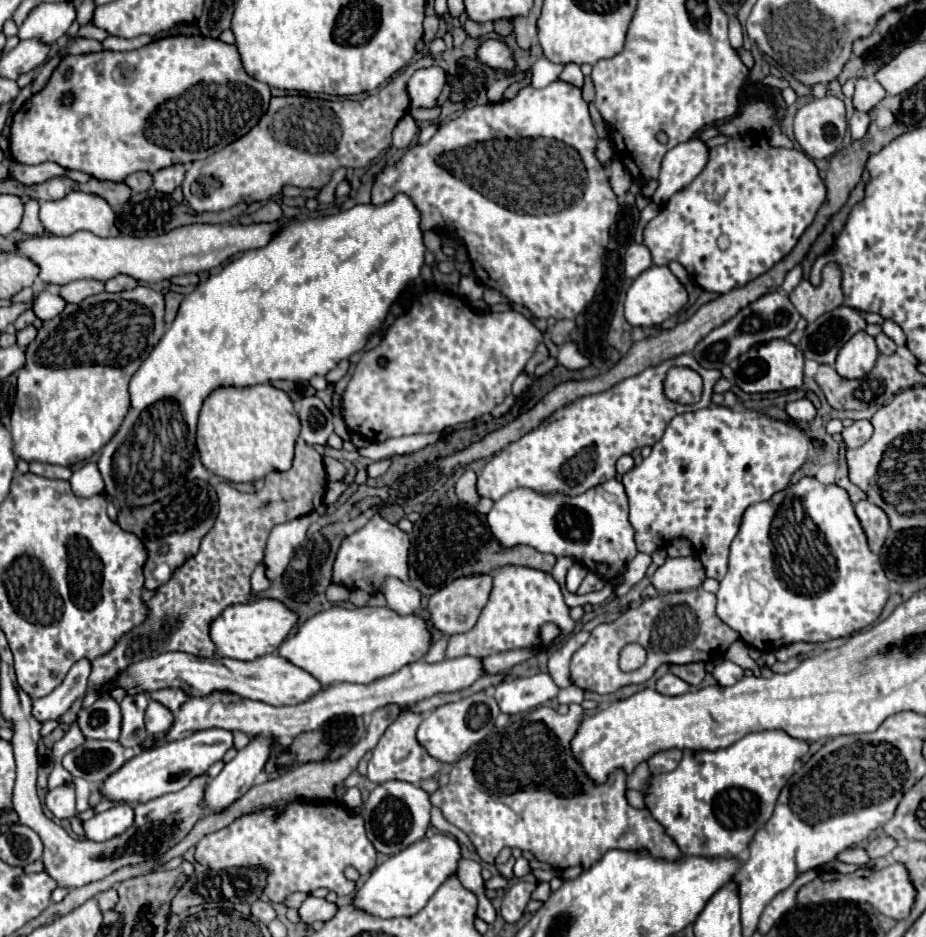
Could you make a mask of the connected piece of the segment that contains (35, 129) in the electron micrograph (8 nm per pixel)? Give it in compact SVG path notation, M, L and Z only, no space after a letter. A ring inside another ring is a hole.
M170 36L170 38L162 38L162 40L154 40L152 44L140 48L140 50L132 50L132 52L94 52L94 54L82 54L82 56L64 56L60 60L60 64L56 66L52 78L48 80L46 88L40 90L38 94L34 94L14 116L12 122L12 136L10 136L10 152L14 156L14 160L22 162L22 164L40 164L40 162L56 162L58 166L64 168L72 168L72 170L80 170L86 172L90 176L94 176L96 180L112 180L112 182L122 182L124 178L128 178L134 172L146 170L146 172L156 172L162 168L168 168L172 164L190 164L202 158L208 158L212 154L216 154L218 150L226 148L226 144L232 144L234 140L246 136L256 124L258 120L266 114L268 104L270 104L272 92L270 86L264 82L258 82L256 78L248 76L244 70L244 64L240 60L240 54L236 50L236 46L230 46L222 40L214 40L214 38L204 38L204 36ZM66 70L72 70L72 76L66 78ZM64 92L72 92L76 96L72 106L62 106L60 104L60 96Z

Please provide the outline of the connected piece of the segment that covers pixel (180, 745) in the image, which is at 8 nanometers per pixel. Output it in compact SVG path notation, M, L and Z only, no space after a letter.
M222 728L200 730L188 738L160 744L158 748L144 750L132 760L128 760L116 774L110 774L104 782L96 786L104 800L124 802L124 804L144 804L152 798L160 798L168 792L178 792L190 784L192 778L204 774L214 762L222 760L222 756L232 748L232 732Z

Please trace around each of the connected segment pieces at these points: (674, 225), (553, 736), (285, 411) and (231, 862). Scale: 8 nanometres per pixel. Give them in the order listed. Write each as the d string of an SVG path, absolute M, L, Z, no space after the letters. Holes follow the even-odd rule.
M766 134L742 136L740 146L734 146L734 152L728 152L726 156L730 166L706 166L684 192L674 194L662 206L660 214L652 218L644 230L644 244L650 248L654 264L666 266L668 262L680 262L704 290L718 294L744 286L780 262L796 246L806 226L812 224L826 198L826 188L814 162L796 148L772 148ZM722 234L730 240L726 250L720 250L718 246Z
M570 704L570 712L566 716L548 706L530 710L508 728L486 738L464 754L452 766L450 782L436 790L430 796L430 802L442 810L450 824L460 828L470 838L478 856L486 864L494 864L494 858L504 846L532 852L536 860L562 870L568 866L582 866L588 870L588 866L598 862L608 850L648 850L652 858L664 858L668 862L684 858L648 810L636 810L626 802L626 774L622 770L614 772L602 786L596 786L586 778L570 752L570 740L574 738L580 720L580 704Z
M272 384L250 388L216 388L204 402L198 418L196 446L202 464L230 482L256 482L270 472L292 468L294 444L300 436L300 418L290 396Z
M292 802L292 806L284 806L284 810L256 810L252 814L242 814L240 818L236 818L236 822L232 822L232 826L226 826L214 834L208 834L204 836L198 846L196 846L196 862L200 862L202 866L208 866L208 868L228 868L228 866L267 866L268 877L267 886L264 890L265 896L272 902L278 904L284 904L284 900L294 894L294 892L312 892L316 888L328 888L328 890L334 890L338 896L346 896L346 894L352 894L356 890L356 884L346 880L344 878L344 868L346 866L354 866L362 876L364 874L370 874L376 866L376 850L372 846L372 842L368 840L366 836L366 828L364 828L364 818L360 814L354 814L354 812L348 812L346 808L342 808L338 802L316 802L316 806L308 806L308 802Z

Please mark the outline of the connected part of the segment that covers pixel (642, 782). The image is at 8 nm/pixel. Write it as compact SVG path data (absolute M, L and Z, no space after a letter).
M640 764L630 776L628 776L628 790L640 790L646 786L646 782L650 780L650 770L648 764Z

